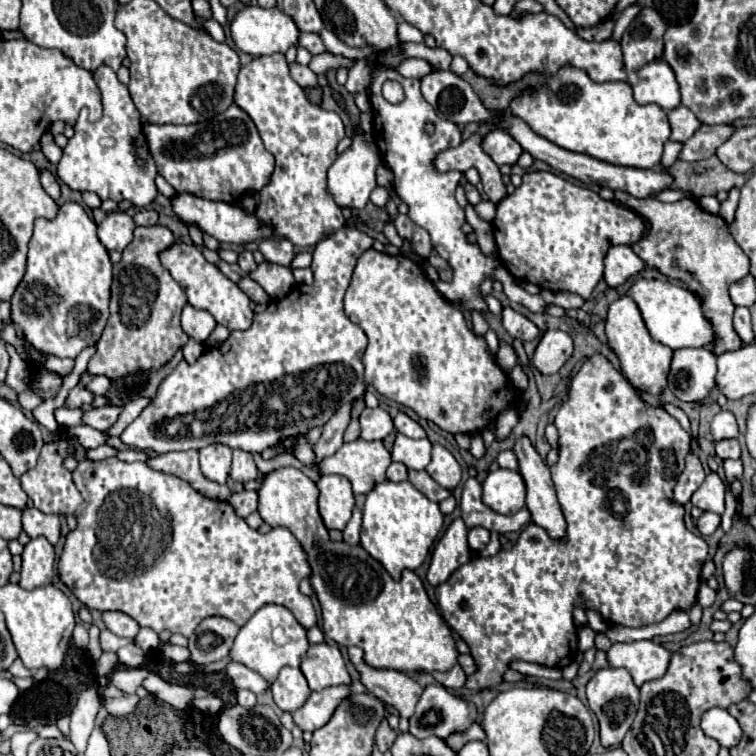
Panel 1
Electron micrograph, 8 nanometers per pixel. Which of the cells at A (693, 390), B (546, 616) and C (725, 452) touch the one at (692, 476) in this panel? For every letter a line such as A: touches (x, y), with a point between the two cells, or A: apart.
A: apart
B: touches (677, 481)
C: apart

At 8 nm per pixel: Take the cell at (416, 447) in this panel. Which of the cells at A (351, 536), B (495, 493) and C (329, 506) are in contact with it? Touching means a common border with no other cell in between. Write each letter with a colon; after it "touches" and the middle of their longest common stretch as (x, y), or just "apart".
A: apart
B: apart
C: apart

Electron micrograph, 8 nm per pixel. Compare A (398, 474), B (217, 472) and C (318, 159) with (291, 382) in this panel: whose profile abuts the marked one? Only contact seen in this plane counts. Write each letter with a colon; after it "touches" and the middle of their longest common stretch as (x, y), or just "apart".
A: apart
B: touches (218, 443)
C: touches (327, 233)

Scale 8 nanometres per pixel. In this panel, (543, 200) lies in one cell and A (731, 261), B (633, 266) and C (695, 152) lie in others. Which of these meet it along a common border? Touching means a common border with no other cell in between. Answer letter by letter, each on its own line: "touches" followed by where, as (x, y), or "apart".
A: touches (639, 216)
B: touches (607, 252)
C: apart

